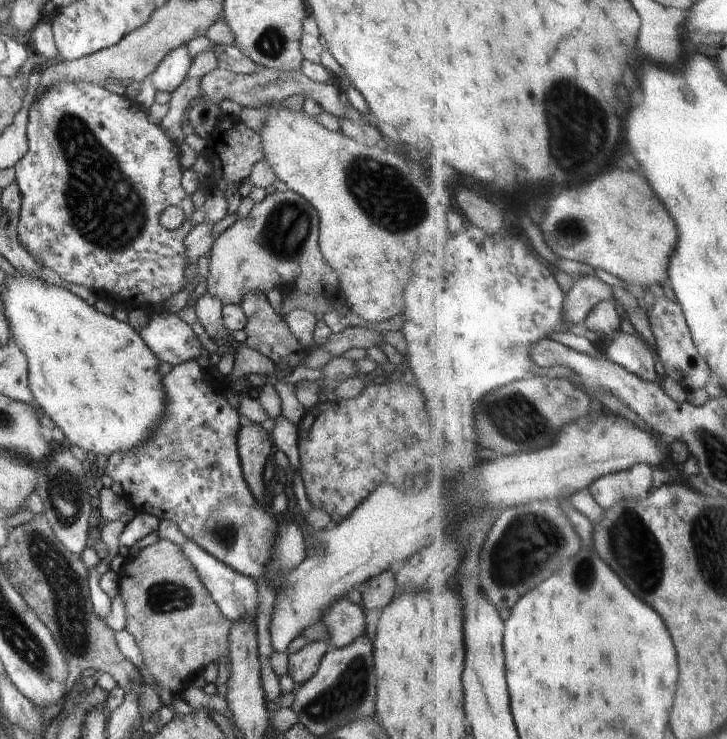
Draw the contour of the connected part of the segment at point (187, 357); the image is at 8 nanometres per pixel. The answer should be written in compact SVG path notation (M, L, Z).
M168 310L149 317L148 324L139 332L146 346L160 363L179 365L197 360L202 345L192 327Z

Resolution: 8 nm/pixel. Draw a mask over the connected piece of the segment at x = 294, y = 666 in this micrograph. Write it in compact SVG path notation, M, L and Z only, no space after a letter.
M316 641L308 643L296 653L288 655L287 675L292 678L296 686L308 682L316 674L320 661L328 650L328 641Z

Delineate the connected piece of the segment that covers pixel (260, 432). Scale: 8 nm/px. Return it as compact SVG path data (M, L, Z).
M243 421L237 437L238 455L244 481L257 501L264 498L263 473L267 466L266 458L272 452L270 433L262 426Z

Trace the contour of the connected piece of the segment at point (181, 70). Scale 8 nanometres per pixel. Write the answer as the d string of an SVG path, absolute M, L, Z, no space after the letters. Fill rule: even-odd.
M186 44L170 50L152 73L152 84L156 90L170 93L176 90L184 82L192 61Z

